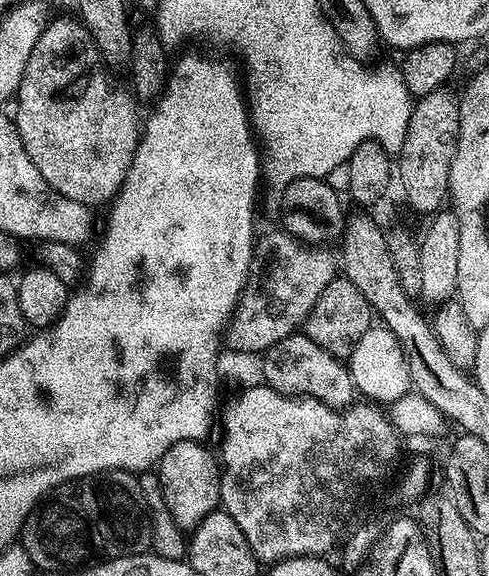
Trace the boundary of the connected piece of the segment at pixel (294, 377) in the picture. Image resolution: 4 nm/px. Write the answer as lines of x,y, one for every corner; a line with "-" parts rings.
290,333
281,343
273,343
262,354
264,363
263,380
270,389
293,397
312,397
337,411
352,404
357,390
351,378
350,368
340,358
329,355
325,347
317,347
306,333

